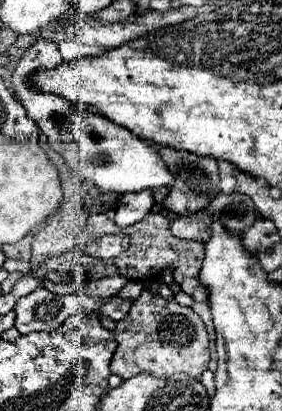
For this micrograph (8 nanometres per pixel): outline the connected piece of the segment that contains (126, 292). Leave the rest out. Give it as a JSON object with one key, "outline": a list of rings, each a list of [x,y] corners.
{"outline":[[[129,281],[129,283],[119,291],[119,297],[133,301],[133,297],[137,297],[137,293],[141,293],[143,289],[145,289],[143,281]]]}

